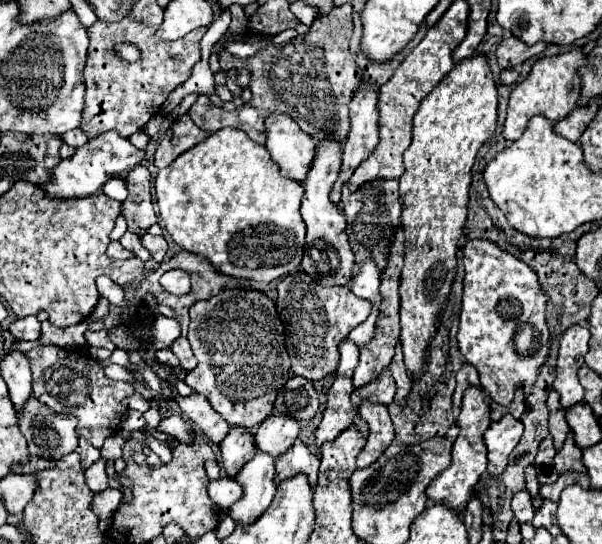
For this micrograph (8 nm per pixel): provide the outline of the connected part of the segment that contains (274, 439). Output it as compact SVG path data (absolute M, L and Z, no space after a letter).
M269 415L255 433L255 445L271 453L271 457L279 457L287 451L287 447L293 445L293 441L299 435L299 421L287 415Z

